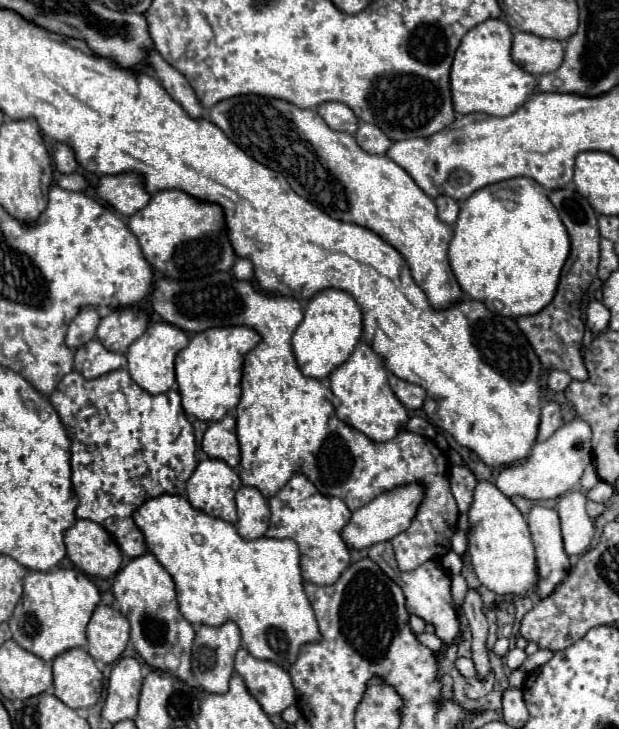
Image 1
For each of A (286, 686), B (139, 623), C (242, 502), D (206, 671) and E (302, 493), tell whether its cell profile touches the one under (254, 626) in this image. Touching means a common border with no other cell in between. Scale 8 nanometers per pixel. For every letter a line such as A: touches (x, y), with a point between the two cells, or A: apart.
A: touches (264, 659)
B: touches (175, 588)
C: touches (245, 538)
D: touches (222, 625)
E: touches (298, 550)

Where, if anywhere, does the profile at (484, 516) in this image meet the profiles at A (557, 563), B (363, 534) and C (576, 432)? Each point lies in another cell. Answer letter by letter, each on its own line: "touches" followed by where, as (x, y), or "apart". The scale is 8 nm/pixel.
A: touches (534, 550)
B: apart
C: touches (500, 490)

